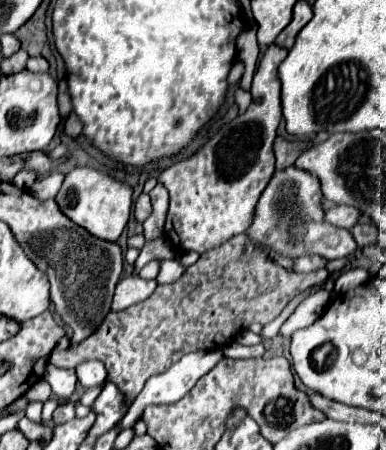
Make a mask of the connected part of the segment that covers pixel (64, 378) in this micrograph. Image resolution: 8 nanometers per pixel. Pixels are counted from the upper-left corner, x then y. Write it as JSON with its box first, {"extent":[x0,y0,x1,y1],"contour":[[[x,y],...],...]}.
{"extent":[44,365,76,405],"contour":[[[48,365],[44,379],[52,385],[52,393],[58,397],[60,405],[70,401],[70,397],[74,393],[74,387],[76,387],[76,373],[74,373],[74,369],[66,371],[66,369],[58,369],[58,367]]]}

